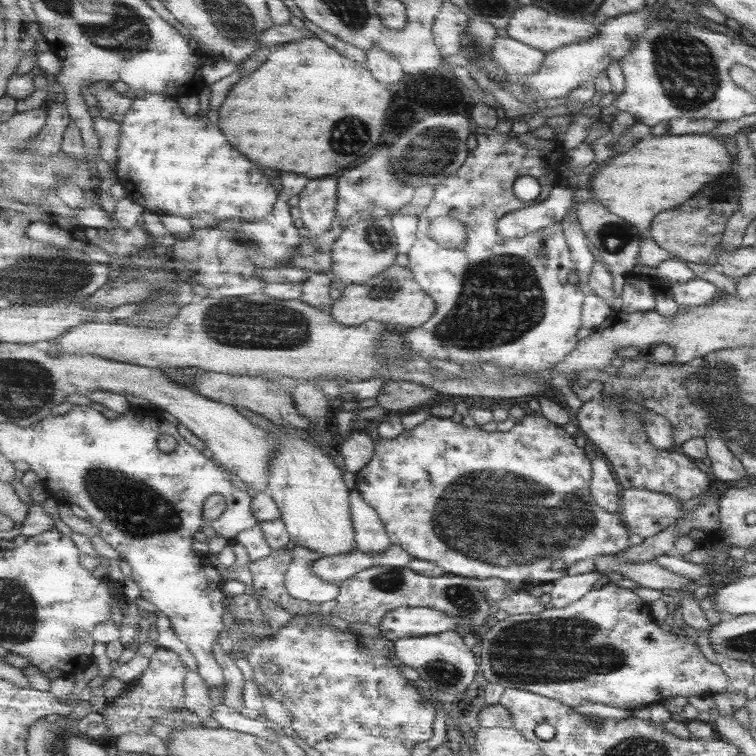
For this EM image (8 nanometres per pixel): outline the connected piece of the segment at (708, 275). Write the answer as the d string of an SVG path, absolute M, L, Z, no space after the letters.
M643 238L641 242L641 248L639 248L639 254L637 254L637 266L653 266L657 268L661 262L667 262L667 260L677 260L677 262L683 262L693 274L695 274L695 280L705 280L709 284L713 284L715 288L719 288L719 292L725 292L725 294L735 294L735 286L737 286L737 280L735 278L729 278L729 276L723 276L719 274L717 270L713 270L709 264L695 264L695 262L685 262L673 254L669 254L667 250L663 250L657 242L653 242L651 238Z

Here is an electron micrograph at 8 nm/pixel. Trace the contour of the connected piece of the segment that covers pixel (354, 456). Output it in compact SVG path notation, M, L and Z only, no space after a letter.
M353 430L349 440L343 442L343 446L339 446L341 452L341 462L345 466L347 472L351 474L359 474L375 456L375 446L377 442L373 442L373 438L369 434L365 434L363 430Z

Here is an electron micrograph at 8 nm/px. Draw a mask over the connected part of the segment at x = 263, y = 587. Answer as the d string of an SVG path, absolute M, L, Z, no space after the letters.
M275 550L271 556L249 562L253 578L255 578L255 594L271 600L273 604L285 608L293 616L301 616L305 604L293 598L287 590L287 572L293 568L293 550Z

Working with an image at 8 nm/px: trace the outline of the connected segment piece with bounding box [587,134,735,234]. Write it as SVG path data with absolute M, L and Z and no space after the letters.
M673 134L641 140L629 146L629 150L617 156L613 154L609 166L601 170L587 170L591 174L589 200L605 204L613 216L629 222L631 226L637 226L641 234L647 234L651 230L651 222L657 212L683 204L699 188L719 178L721 174L729 172L729 168L735 166L731 158L733 156L729 156L725 148L709 134L707 136Z

